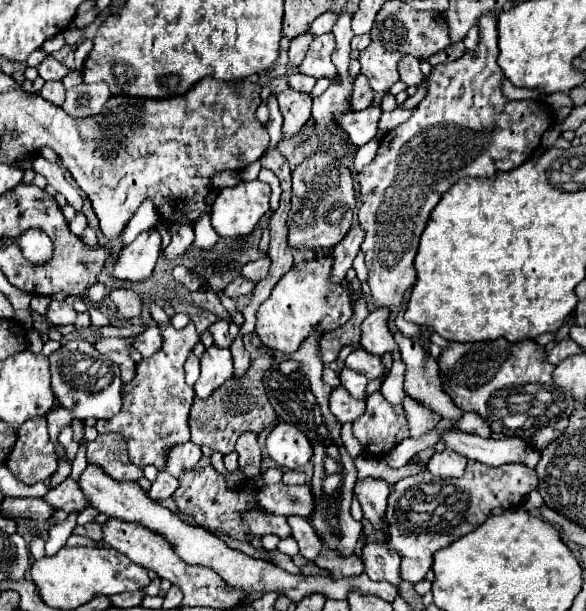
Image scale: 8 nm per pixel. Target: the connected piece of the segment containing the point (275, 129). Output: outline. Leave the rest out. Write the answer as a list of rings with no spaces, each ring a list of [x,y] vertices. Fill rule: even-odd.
[[[268,99],[266,105],[268,105],[268,109],[270,109],[270,121],[268,121],[268,125],[266,125],[266,129],[268,129],[268,133],[270,133],[270,143],[268,143],[268,151],[270,151],[270,149],[274,149],[274,147],[280,143],[280,139],[282,139],[282,111],[280,111],[280,107],[278,107],[278,99]]]

